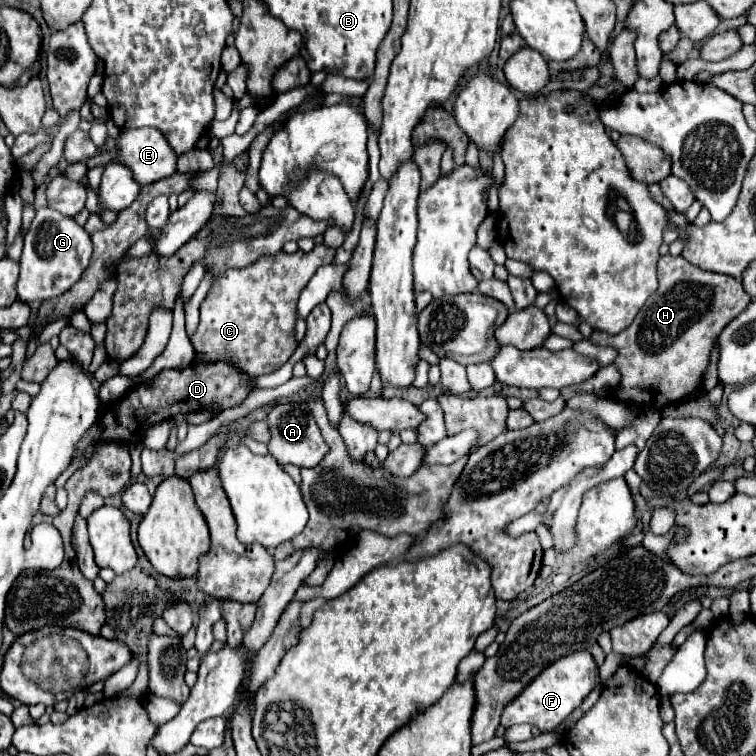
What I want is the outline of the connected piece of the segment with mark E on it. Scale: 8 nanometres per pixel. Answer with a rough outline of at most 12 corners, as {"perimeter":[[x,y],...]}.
{"perimeter":[[157,128],[121,132],[119,162],[139,184],[177,172],[177,154]]}

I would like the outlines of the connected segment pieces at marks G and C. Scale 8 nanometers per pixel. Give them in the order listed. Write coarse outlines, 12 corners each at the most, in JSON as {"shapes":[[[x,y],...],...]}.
{"shapes":[[[43,206],[25,234],[17,296],[43,302],[85,272],[91,238]],[[335,248],[225,270],[195,358],[253,378],[297,348],[299,294]]]}

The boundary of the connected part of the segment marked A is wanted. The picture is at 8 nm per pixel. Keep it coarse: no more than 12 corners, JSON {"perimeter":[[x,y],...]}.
{"perimeter":[[305,402],[273,406],[267,448],[317,466],[329,450]]}

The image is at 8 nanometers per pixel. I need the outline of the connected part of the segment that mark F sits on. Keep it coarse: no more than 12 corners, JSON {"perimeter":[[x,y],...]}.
{"perimeter":[[591,652],[555,660],[501,724],[551,732],[599,684]]}

